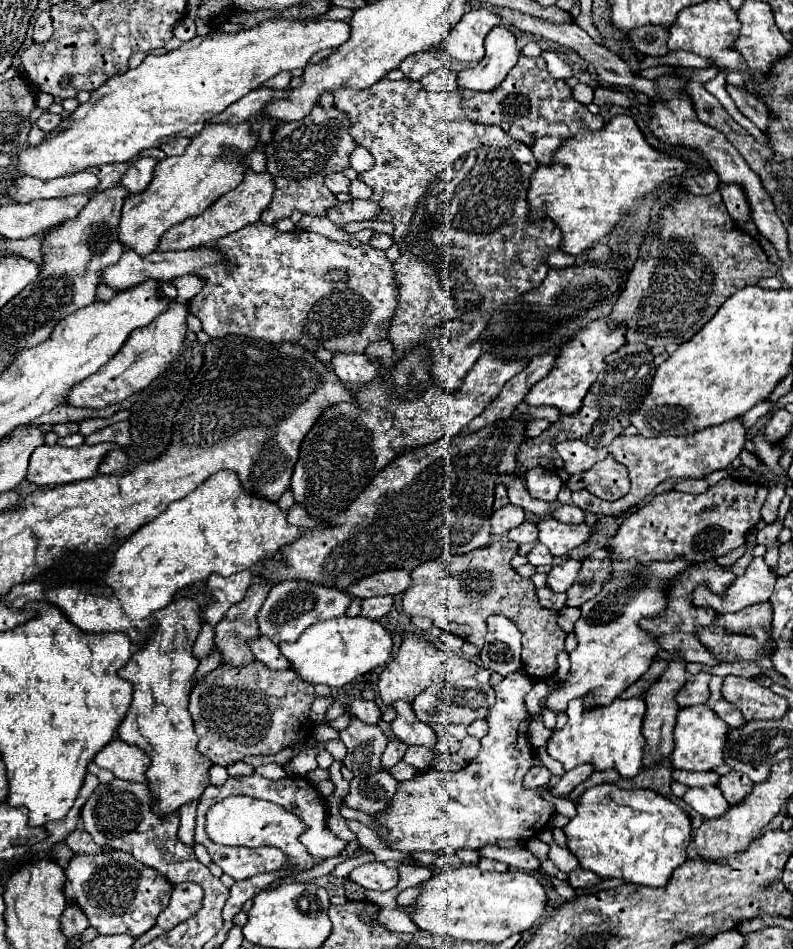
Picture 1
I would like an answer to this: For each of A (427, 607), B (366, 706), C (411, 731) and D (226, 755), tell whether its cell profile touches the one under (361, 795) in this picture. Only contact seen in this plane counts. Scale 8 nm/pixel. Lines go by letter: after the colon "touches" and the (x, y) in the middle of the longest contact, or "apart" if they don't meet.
A: apart
B: apart
C: apart
D: apart

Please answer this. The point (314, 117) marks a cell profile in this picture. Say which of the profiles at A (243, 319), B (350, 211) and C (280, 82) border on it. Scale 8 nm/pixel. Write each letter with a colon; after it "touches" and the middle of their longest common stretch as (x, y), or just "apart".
A: touches (266, 223)
B: touches (330, 207)
C: apart

